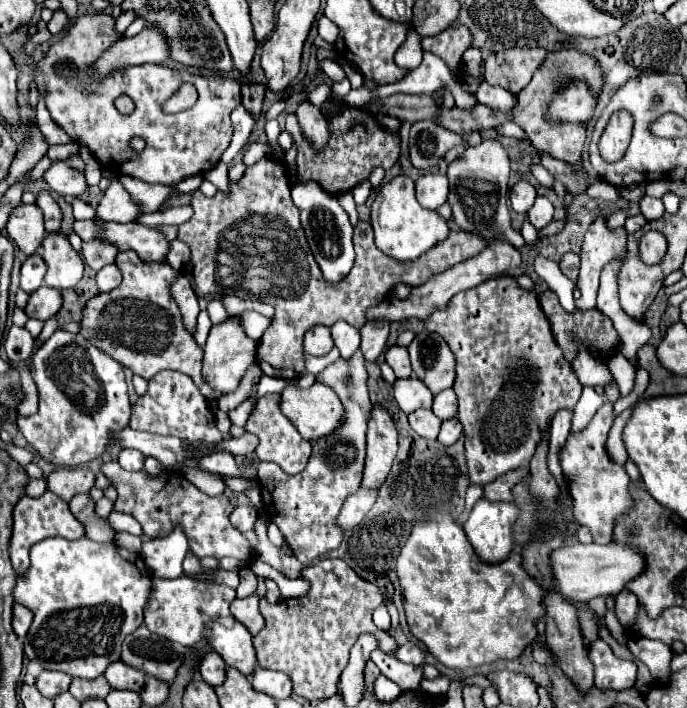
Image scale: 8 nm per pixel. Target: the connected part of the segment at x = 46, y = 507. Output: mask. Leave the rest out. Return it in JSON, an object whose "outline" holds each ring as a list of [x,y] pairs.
{"outline":[[[46,491],[42,497],[38,499],[32,499],[28,495],[24,495],[18,505],[14,507],[14,533],[12,533],[12,545],[10,545],[10,559],[12,559],[12,565],[14,565],[14,571],[16,573],[26,573],[28,567],[30,567],[30,561],[28,561],[28,553],[30,553],[30,547],[46,537],[54,537],[54,535],[60,535],[60,537],[66,537],[66,539],[80,539],[84,533],[82,529],[82,523],[70,513],[70,507],[66,501],[62,501],[58,495]]]}

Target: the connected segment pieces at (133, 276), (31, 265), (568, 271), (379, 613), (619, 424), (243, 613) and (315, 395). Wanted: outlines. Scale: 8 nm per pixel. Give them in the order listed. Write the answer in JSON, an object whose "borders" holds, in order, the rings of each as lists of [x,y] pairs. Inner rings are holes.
{"borders":[[[[122,251],[116,259],[120,259],[124,279],[120,287],[100,293],[84,305],[80,333],[88,337],[96,349],[108,353],[112,359],[120,361],[122,367],[144,379],[154,377],[158,371],[174,369],[192,377],[206,399],[218,399],[220,393],[212,391],[200,373],[202,347],[198,347],[192,335],[184,329],[180,311],[170,297],[170,285],[176,271],[164,261],[140,261],[138,253],[132,251]]],[[[38,253],[30,255],[30,257],[22,263],[22,271],[20,271],[20,289],[24,289],[26,293],[36,291],[36,289],[44,283],[44,273],[46,273],[44,259],[42,259]]],[[[564,253],[560,259],[560,269],[562,273],[574,283],[574,298],[580,297],[580,291],[576,286],[580,266],[580,257],[576,253]]],[[[383,604],[378,607],[373,613],[374,624],[381,630],[389,630],[391,626],[391,618],[386,606]]],[[[636,403],[630,405],[626,411],[622,411],[620,415],[616,415],[616,419],[614,419],[614,423],[612,423],[612,429],[608,431],[606,447],[608,447],[610,457],[612,457],[618,465],[624,465],[626,459],[628,459],[628,453],[626,453],[624,441],[622,441],[622,429],[624,429],[624,425],[626,425],[626,421],[628,421],[628,415],[632,415],[634,407],[636,407]]],[[[256,593],[246,599],[236,597],[230,605],[230,611],[236,617],[236,621],[240,621],[250,631],[250,635],[256,635],[260,629],[264,629],[264,617],[258,607],[258,599],[260,598]]],[[[318,381],[308,389],[300,389],[294,385],[284,387],[280,397],[280,409],[296,425],[300,435],[308,441],[326,437],[328,433],[334,433],[336,429],[340,429],[340,425],[344,423],[344,407],[340,405],[340,399],[328,385],[322,385]]]]}

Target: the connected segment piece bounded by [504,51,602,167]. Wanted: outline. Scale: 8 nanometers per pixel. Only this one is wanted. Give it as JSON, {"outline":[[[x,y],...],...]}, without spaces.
{"outline":[[[578,51],[550,53],[546,57],[546,61],[540,65],[540,69],[534,73],[534,79],[530,81],[530,85],[524,91],[520,91],[516,105],[508,113],[504,113],[504,117],[508,121],[514,121],[516,125],[520,125],[524,129],[524,133],[530,137],[530,141],[536,145],[536,149],[540,149],[542,153],[548,153],[568,165],[580,167],[582,165],[582,149],[584,149],[584,141],[586,141],[586,127],[584,125],[550,125],[544,121],[544,109],[548,107],[550,97],[554,95],[554,91],[558,91],[570,79],[584,79],[584,81],[588,81],[594,95],[600,93],[602,71],[592,57],[578,53]]]}

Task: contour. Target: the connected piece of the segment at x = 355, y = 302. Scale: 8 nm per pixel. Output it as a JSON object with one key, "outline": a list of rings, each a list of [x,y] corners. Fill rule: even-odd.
{"outline":[[[264,157],[254,167],[248,167],[242,179],[236,183],[230,181],[228,193],[218,191],[214,197],[206,197],[198,189],[192,193],[190,205],[194,215],[178,227],[178,241],[186,243],[192,253],[182,273],[190,279],[196,295],[254,297],[274,307],[272,325],[258,341],[256,363],[264,375],[278,379],[302,375],[302,339],[312,325],[332,327],[336,321],[344,319],[360,329],[366,323],[366,311],[386,301],[396,283],[406,283],[410,287],[422,285],[432,275],[478,255],[486,247],[484,239],[478,235],[456,231],[424,253],[424,257],[398,263],[380,253],[374,245],[370,223],[358,221],[354,227],[354,267],[342,281],[332,285],[324,281],[306,243],[298,217],[300,211],[290,197],[290,175],[284,163]]]}

